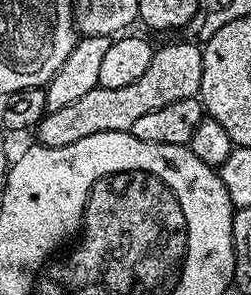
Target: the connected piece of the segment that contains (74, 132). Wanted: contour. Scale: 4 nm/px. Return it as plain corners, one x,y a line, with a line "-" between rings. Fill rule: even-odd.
165,43
154,50
150,67
132,85
123,85
123,89
95,87
61,109
46,110
35,128
36,142
42,147
62,147
83,141
83,137
95,137
95,133
129,132
137,118
154,109
163,109
163,105
174,101
198,98
202,81
201,47
193,43

